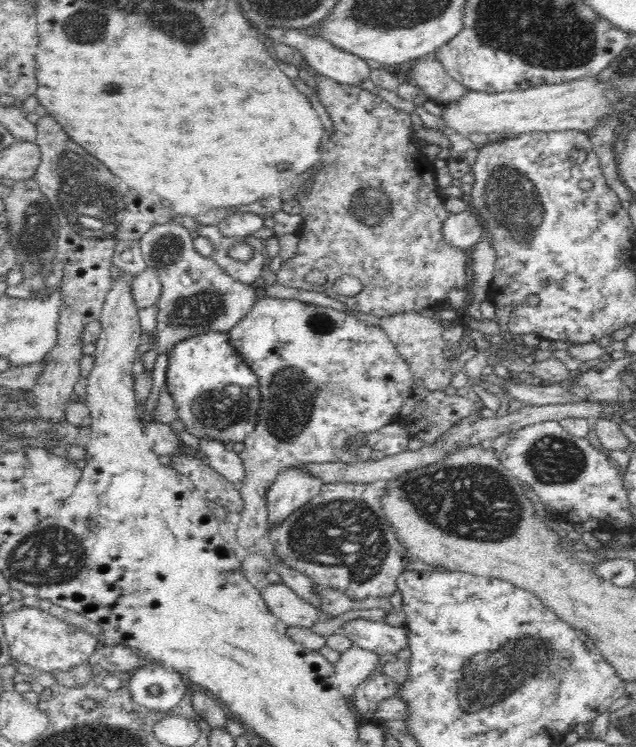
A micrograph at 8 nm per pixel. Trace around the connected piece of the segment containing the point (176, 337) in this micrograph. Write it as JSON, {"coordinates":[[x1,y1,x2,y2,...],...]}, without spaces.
{"coordinates":[[173,222,155,224,139,240,147,269,154,270,162,283,162,294,156,302,160,352,168,352,177,342,208,331,226,333,252,310,258,289,230,278,211,257,199,254,186,227]]}

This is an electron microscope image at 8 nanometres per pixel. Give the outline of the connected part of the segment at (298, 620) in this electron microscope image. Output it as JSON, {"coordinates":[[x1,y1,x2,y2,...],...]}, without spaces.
{"coordinates":[[266,582,258,588,268,609,288,626,310,629,319,621,321,612,300,598,290,587,282,583]]}

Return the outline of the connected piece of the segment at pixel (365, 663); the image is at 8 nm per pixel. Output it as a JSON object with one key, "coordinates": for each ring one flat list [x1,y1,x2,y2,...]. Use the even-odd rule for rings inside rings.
{"coordinates":[[356,646,340,653,340,660,334,663,334,667,336,667,338,681,340,681,338,689,344,697,351,698,358,685,370,676,372,670,376,670,380,655]]}

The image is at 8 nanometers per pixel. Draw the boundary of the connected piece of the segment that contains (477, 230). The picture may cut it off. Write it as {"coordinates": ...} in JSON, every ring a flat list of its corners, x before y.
{"coordinates":[[472,211,451,214,442,224,442,237,444,241,460,249,470,249,483,239,484,225]]}

